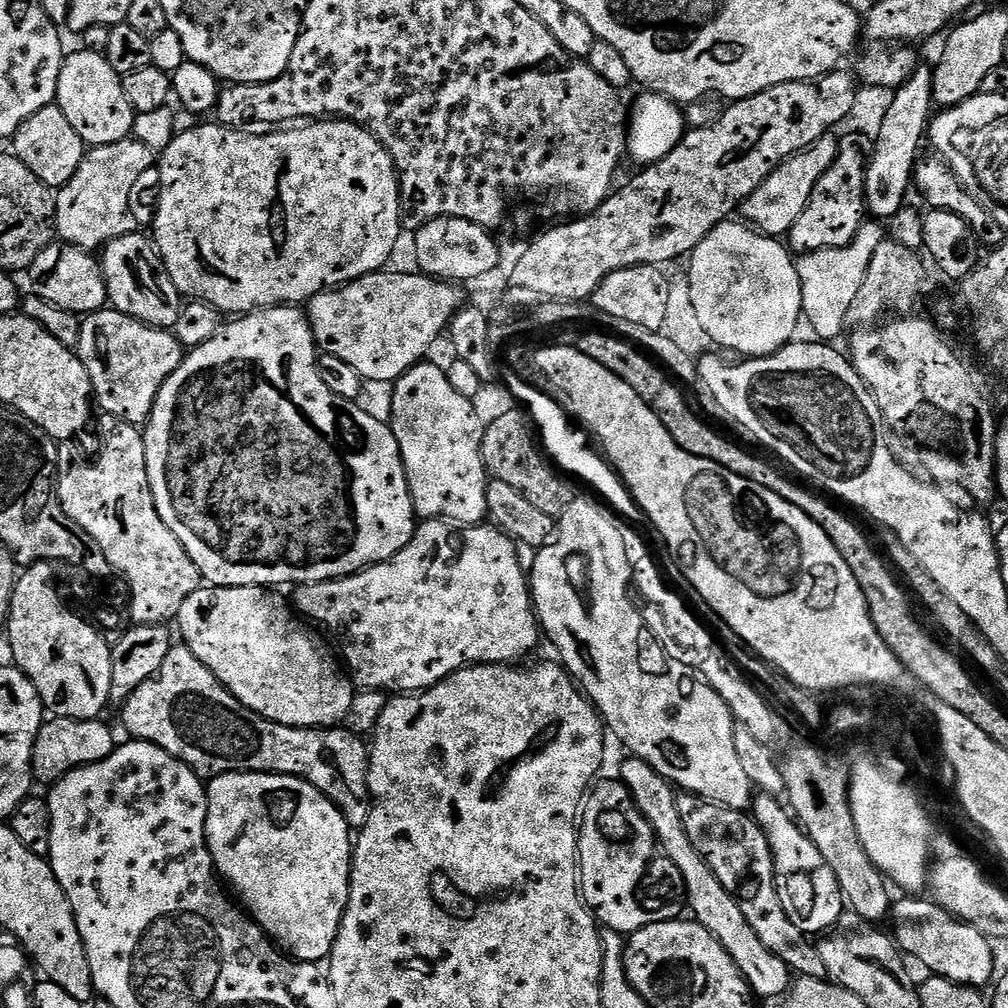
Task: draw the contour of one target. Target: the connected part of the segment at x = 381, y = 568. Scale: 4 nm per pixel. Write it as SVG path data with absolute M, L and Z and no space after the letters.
M424 520L417 527L410 543L402 550L398 550L398 554L394 554L394 558L381 564L373 564L371 568L363 568L360 572L355 572L353 576L344 576L340 580L301 584L295 589L294 604L301 617L325 624L336 635L346 671L357 689L373 688L389 694L423 692L424 689L432 688L438 682L442 682L450 674L457 672L459 668L467 668L469 664L512 664L523 661L520 659L530 655L535 650L536 643L542 640L542 632L536 619L536 609L532 606L530 580L526 575L525 565L524 568L520 565L520 556L516 553L516 548L518 549L517 541L488 522L458 524L451 520Z

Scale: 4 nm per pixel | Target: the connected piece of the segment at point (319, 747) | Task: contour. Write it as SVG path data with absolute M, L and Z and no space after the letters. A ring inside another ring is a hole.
M183 646L172 647L170 654L166 654L166 662L162 662L162 670L158 670L158 674L154 678L142 682L142 686L138 686L138 690L134 690L134 694L130 694L130 698L122 705L122 712L124 712L124 728L126 731L132 732L128 734L131 734L137 740L145 740L162 750L166 750L166 754L170 754L186 766L190 766L190 770L194 770L197 776L201 778L221 776L227 772L277 772L283 776L297 776L306 782L310 782L310 786L314 786L326 798L330 798L330 802L334 802L344 813L349 828L359 830L370 818L370 810L372 809L372 795L368 789L370 748L361 737L355 736L344 726L335 728L291 728L290 726L282 726L278 722L264 720L258 714L254 714L254 710L242 706L242 702L238 702L238 698L234 698L234 694L230 694L230 690L226 690L222 686L222 682L218 682L218 678L214 678L214 674L210 674L210 670L206 670L206 666L202 666L202 662L198 662L198 658L194 658L194 654L189 648Z

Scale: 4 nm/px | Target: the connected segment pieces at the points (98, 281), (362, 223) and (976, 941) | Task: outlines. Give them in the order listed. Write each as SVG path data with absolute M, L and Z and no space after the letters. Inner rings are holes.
M47 244L26 270L26 277L28 276L29 282L32 283L31 295L46 298L46 302L54 302L54 306L62 306L62 310L77 314L100 311L109 303L108 287L104 281L101 261L92 256L95 255L89 249L73 244Z
M320 118L315 122L305 123L303 126L288 126L283 130L241 130L239 128L225 128L219 122L201 123L196 129L190 130L188 133L175 135L158 160L158 172L160 168L160 205L156 208L156 217L152 220L151 239L156 245L156 251L164 259L166 270L170 274L170 278L174 282L174 286L180 291L181 297L191 298L192 300L203 300L205 304L210 304L217 308L222 314L228 312L236 312L232 314L247 314L249 312L259 312L261 308L275 308L277 306L300 306L305 302L317 296L319 292L330 288L338 288L341 284L348 284L352 280L357 280L363 276L370 275L371 272L381 271L387 265L390 258L390 250L394 250L394 242L398 239L398 234L402 231L400 222L400 178L396 174L396 167L390 158L388 151L376 141L375 136L363 128L361 124L353 124L350 120L341 120L339 118Z
M908 894L903 898L905 900L897 899L893 903L890 932L905 957L913 956L922 967L929 968L932 976L966 984L969 988L980 990L985 987L983 984L993 983L997 975L996 956L992 953L993 941L964 920L951 916L935 899L920 900L924 898L916 894Z

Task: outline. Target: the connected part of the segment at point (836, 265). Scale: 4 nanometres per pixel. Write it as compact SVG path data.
M866 222L846 246L806 252L796 260L798 282L802 286L802 316L806 324L812 327L812 332L816 335L813 337L817 341L836 342L846 332L849 307L865 281L874 250L886 238L883 227L885 225L880 222Z

